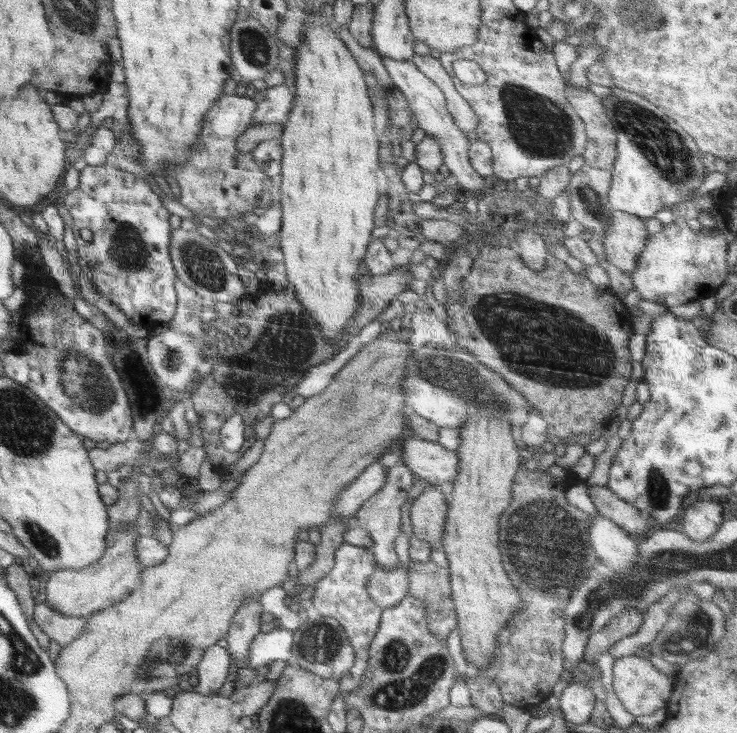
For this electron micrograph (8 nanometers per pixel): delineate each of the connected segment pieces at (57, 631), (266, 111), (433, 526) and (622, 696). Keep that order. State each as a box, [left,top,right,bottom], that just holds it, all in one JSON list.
[[32,602,88,648],[252,85,294,125],[410,485,449,549],[612,654,674,717]]

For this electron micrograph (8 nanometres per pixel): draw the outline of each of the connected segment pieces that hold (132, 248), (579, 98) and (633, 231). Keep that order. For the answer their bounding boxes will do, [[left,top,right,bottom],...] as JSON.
[[63,163,177,332],[565,85,617,170],[604,210,652,273]]

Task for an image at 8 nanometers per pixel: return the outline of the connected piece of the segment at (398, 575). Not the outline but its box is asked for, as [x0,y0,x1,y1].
[366,529,409,609]

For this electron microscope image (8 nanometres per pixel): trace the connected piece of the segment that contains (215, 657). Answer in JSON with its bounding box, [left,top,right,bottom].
[194,645,230,696]

